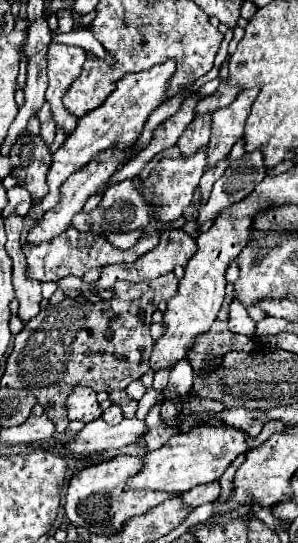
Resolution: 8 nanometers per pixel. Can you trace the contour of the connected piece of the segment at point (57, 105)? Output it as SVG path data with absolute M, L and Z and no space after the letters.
M50 43L48 47L48 89L46 101L52 105L52 115L58 125L62 125L68 133L76 125L76 117L66 113L62 105L62 93L66 93L68 85L78 77L82 65L86 61L86 51L72 45Z

